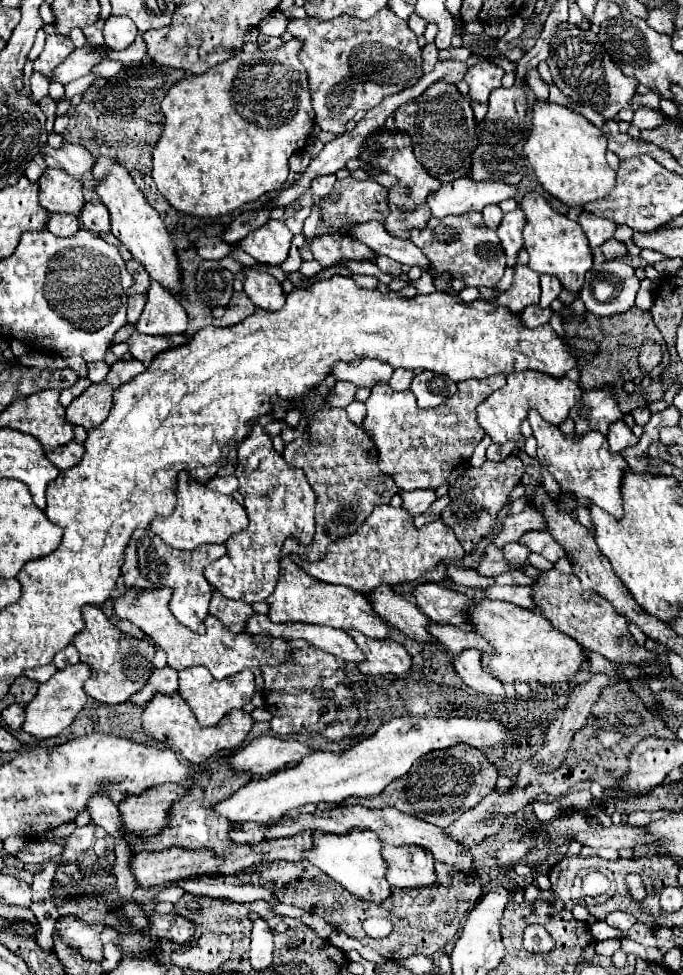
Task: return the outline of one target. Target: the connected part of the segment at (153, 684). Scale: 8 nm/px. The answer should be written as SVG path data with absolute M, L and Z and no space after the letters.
M171 667L153 669L145 687L137 695L133 695L129 701L143 707L157 691L161 691L161 693L175 693L177 691L177 671L175 669L171 669Z

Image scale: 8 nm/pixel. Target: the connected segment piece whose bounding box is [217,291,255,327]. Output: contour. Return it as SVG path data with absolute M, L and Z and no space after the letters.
M233 291L233 297L229 301L229 305L225 307L225 315L221 317L221 321L217 321L217 325L221 327L229 327L235 325L239 321L243 321L245 317L249 317L255 311L253 301L249 301L247 293L243 291Z

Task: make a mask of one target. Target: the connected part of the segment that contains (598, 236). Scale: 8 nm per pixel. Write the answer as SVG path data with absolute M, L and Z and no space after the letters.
M581 211L579 215L579 225L583 227L587 239L589 239L589 247L595 249L599 247L603 241L611 239L613 237L613 231L615 231L615 223L609 221L609 219L601 219L601 217L595 217L593 213L589 211Z

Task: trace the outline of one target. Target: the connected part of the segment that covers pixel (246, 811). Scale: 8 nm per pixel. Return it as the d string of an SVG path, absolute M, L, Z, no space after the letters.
M395 717L383 723L373 735L355 743L353 747L331 753L317 751L305 757L299 765L291 769L277 771L269 777L253 779L245 783L229 799L213 805L217 815L223 815L229 823L269 823L285 815L285 811L303 807L307 803L341 803L345 797L375 797L383 789L405 775L409 767L429 751L449 749L459 743L465 743L475 749L495 747L497 743L513 741L515 735L511 729L501 725L497 719L471 719L471 717Z

